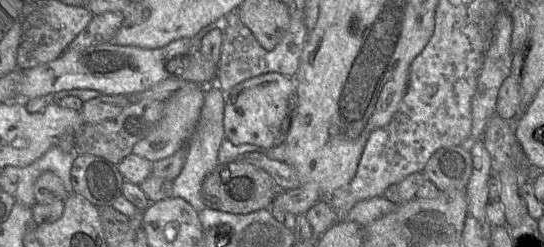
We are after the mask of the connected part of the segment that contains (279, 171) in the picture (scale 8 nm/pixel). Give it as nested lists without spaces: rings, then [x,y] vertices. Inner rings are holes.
[[[264,151],[245,153],[240,159],[264,169],[280,190],[291,190],[301,186],[298,174],[292,166],[285,161],[269,158]]]

